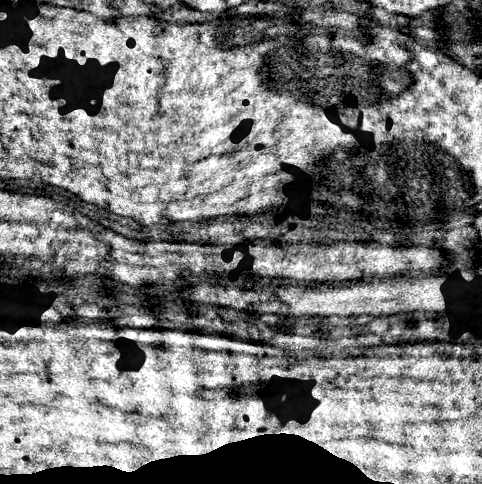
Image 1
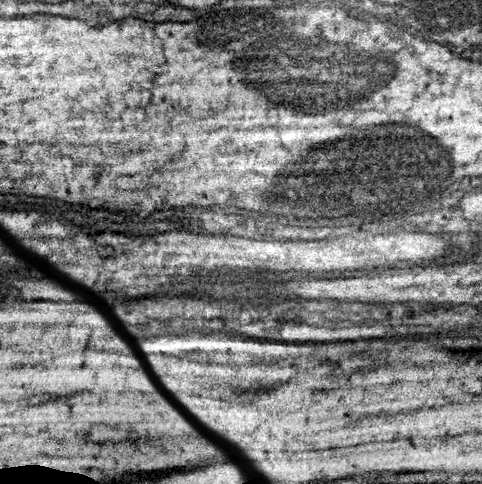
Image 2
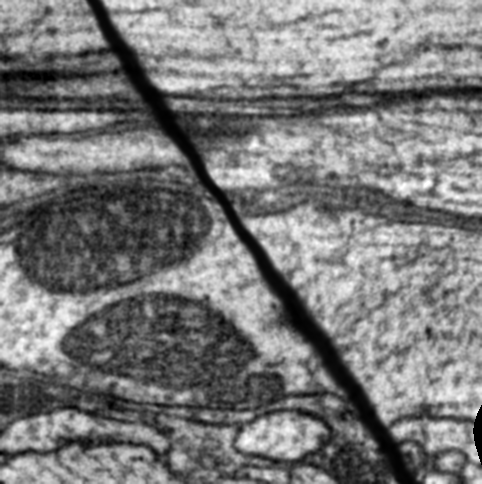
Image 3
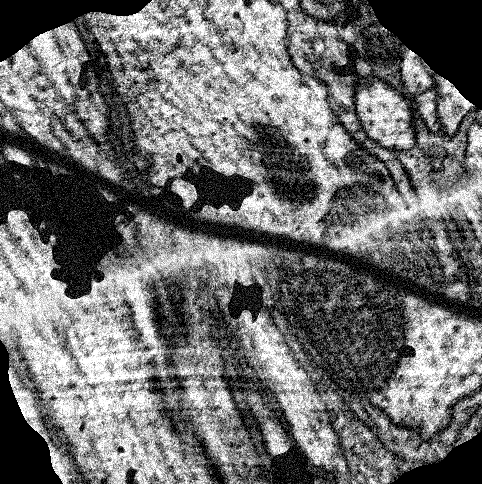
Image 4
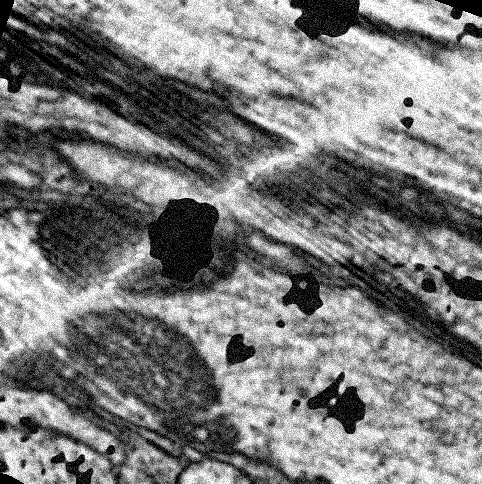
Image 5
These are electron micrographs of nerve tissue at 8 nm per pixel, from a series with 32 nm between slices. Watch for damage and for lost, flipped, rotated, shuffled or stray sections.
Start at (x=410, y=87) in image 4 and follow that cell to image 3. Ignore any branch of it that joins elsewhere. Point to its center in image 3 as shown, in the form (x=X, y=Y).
(x=305, y=477)

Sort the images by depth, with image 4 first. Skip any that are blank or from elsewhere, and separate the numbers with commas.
4, 3, 5, 2, 1

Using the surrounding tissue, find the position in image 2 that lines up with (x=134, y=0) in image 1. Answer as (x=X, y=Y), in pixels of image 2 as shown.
(x=123, y=1)

